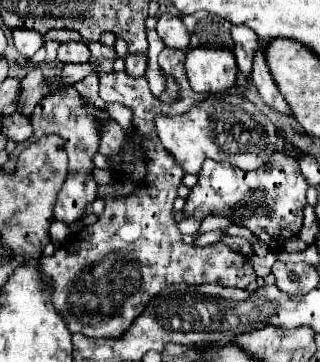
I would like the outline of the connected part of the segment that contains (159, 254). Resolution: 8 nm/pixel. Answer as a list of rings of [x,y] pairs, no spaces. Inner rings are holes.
[[[164,48],[158,56],[160,68],[180,84],[180,100],[174,106],[164,106],[150,92],[146,78],[130,78],[124,72],[108,72],[100,78],[100,98],[120,102],[132,110],[132,130],[126,134],[126,150],[122,150],[118,158],[110,158],[112,170],[118,176],[112,184],[98,186],[98,196],[104,200],[104,212],[98,216],[98,222],[82,228],[68,246],[58,248],[54,256],[44,256],[38,262],[40,270],[54,280],[52,304],[72,334],[112,340],[120,338],[146,308],[152,294],[156,294],[160,286],[172,282],[220,282],[222,286],[246,288],[256,280],[256,272],[246,256],[230,250],[224,242],[204,248],[184,244],[174,222],[172,204],[178,196],[184,170],[160,144],[154,118],[190,112],[194,106],[216,96],[190,90],[184,56],[186,52],[174,48]],[[120,252],[128,252],[128,258],[118,260]]]

